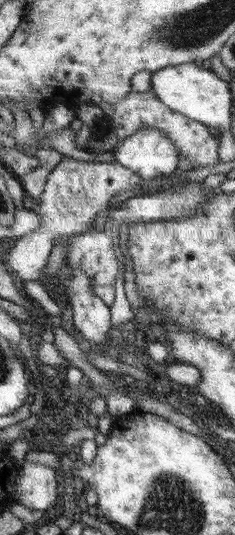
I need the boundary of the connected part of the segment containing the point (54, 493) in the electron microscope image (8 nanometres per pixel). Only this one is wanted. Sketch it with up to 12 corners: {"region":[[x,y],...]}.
{"region":[[24,462],[16,502],[45,511],[58,499],[58,475]]}

